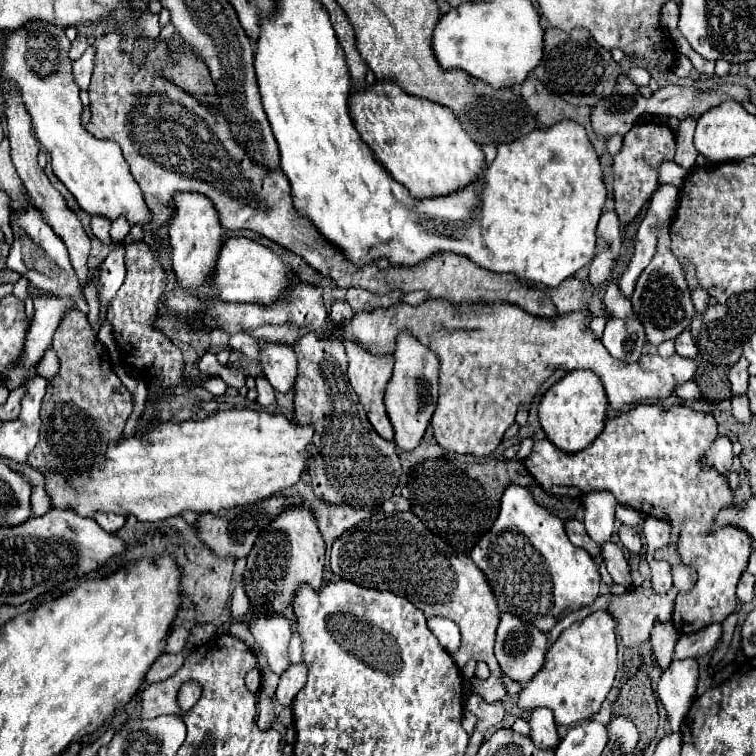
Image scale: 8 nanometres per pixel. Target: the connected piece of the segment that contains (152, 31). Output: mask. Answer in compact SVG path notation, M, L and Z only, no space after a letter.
M145 11L139 21L137 21L137 31L139 35L143 35L143 39L149 39L149 37L159 37L161 35L161 27L159 27L159 17L157 15L151 15L149 11Z

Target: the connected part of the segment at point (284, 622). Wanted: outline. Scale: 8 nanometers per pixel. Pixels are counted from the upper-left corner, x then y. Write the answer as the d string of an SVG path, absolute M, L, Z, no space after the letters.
M255 613L249 621L249 629L267 657L267 665L273 673L281 675L289 667L287 643L291 639L291 623L283 615Z

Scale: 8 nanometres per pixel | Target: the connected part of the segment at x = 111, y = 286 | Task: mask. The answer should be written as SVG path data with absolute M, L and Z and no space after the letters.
M113 243L111 253L101 265L101 281L97 289L99 301L111 301L115 293L119 291L123 279L125 279L125 265L123 265L123 255L125 255L125 243Z

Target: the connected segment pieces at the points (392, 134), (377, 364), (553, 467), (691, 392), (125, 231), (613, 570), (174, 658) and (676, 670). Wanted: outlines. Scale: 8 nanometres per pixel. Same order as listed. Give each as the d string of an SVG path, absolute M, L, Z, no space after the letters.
M379 81L365 91L353 91L349 111L361 139L415 199L463 191L487 169L481 147L471 141L447 107L407 95L393 81Z
M343 339L343 347L345 347L345 353L349 357L349 367L347 367L347 377L351 381L351 387L353 391L359 395L359 401L361 405L365 407L367 411L367 417L373 425L373 429L387 441L393 441L395 437L395 431L391 427L391 421L387 417L387 411L383 407L383 391L385 391L385 385L387 381L391 379L391 371L393 371L393 357L391 355L371 355L371 351L365 351L363 347L359 347L355 341L349 341L349 339Z
M635 405L631 411L607 419L603 433L583 451L565 453L557 449L549 439L541 439L535 441L533 453L525 459L527 471L543 487L543 491L551 495L583 497L595 489L609 489L615 493L621 505L663 519L669 525L681 529L677 537L677 551L681 563L695 569L697 573L697 583L693 591L677 595L677 605L673 611L673 625L683 635L701 631L711 623L721 623L727 615L735 611L737 607L735 587L743 569L747 569L747 561L751 555L751 537L743 529L715 527L715 515L721 511L721 507L735 507L733 491L727 479L719 471L715 471L715 467L703 465L705 451L711 449L711 443L715 443L717 437L719 437L717 421L711 413L693 411L687 405L671 405L669 409L661 405Z
M693 379L689 381L689 383L683 383L683 385L679 385L679 387L675 387L675 391L673 391L677 397L681 397L681 399L699 399L701 395L699 395L699 389L697 389L697 385L693 383Z
M119 217L111 223L111 239L113 241L123 241L125 235L129 235L129 231L131 231L131 223L127 223L127 219L123 219L123 217Z
M607 541L601 545L601 559L607 565L609 575L613 577L615 583L619 585L631 585L631 573L629 573L629 565L623 557L623 551L619 545L615 545L613 541Z
M187 645L181 653L177 653L177 655L161 655L151 667L149 667L149 671L147 671L147 675L145 675L145 683L157 683L157 681L163 681L163 679L167 679L167 677L171 677L171 673L175 673L181 665L183 665L183 659L185 659L185 653L187 651L191 651L193 647L191 645Z
M675 659L659 679L657 695L663 701L671 729L675 731L681 727L681 721L695 699L697 675L699 671L695 659Z

